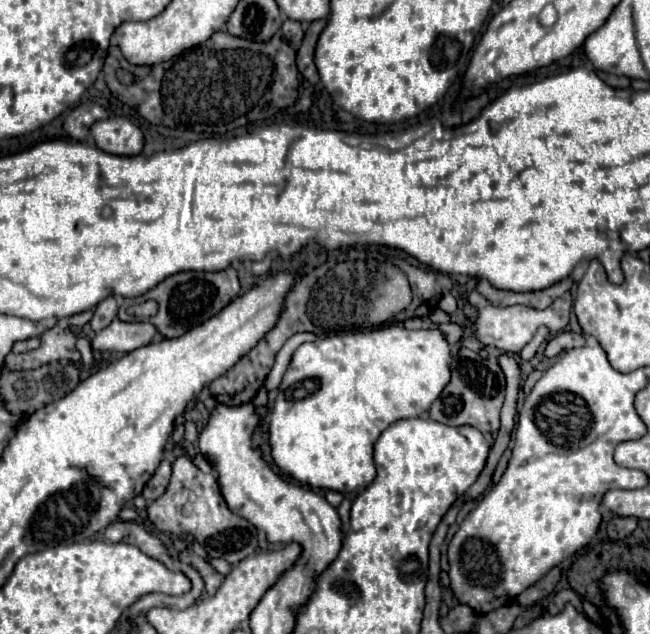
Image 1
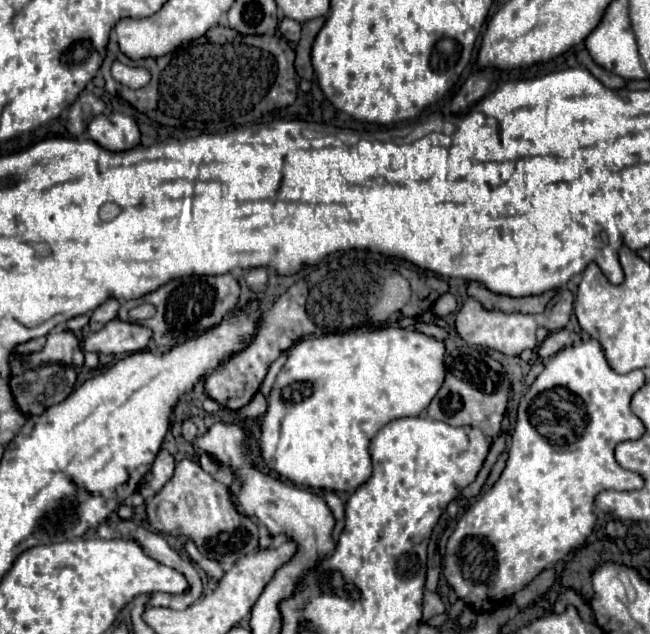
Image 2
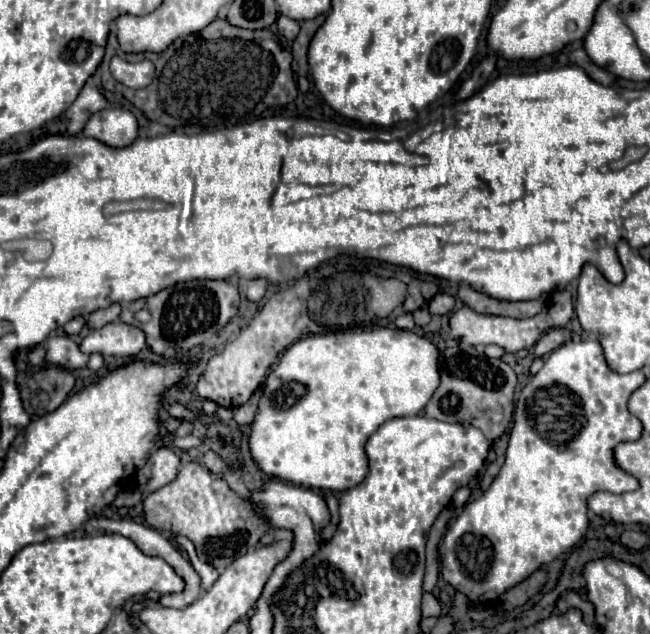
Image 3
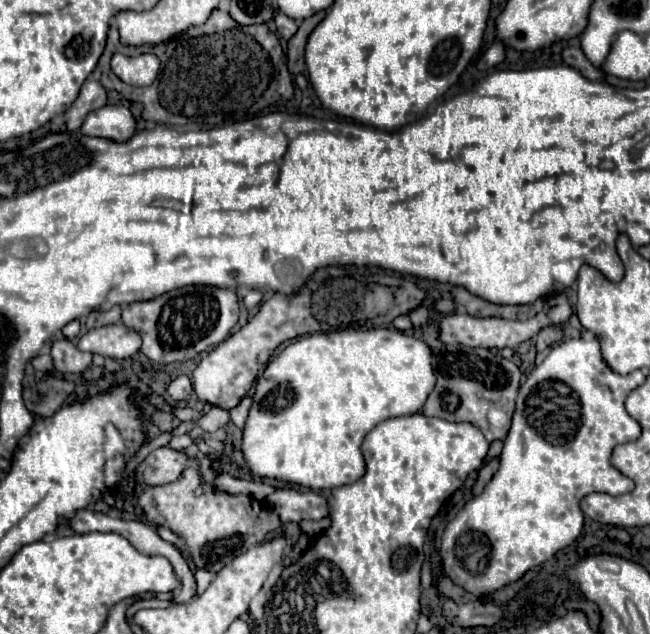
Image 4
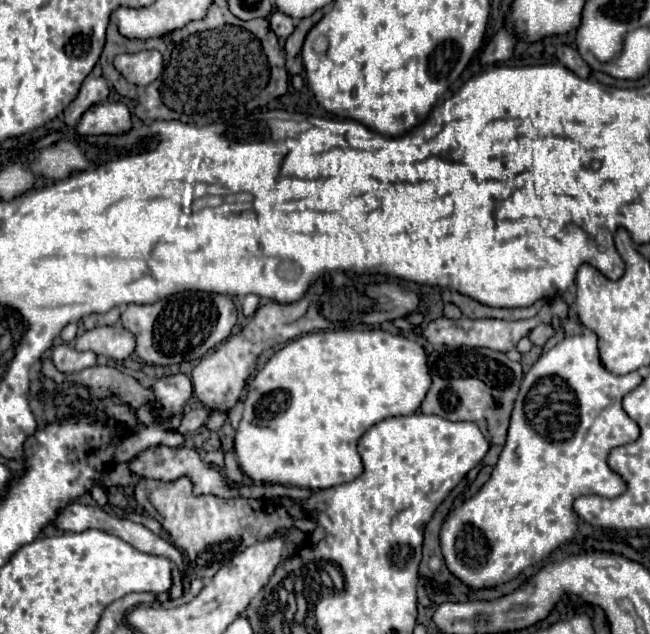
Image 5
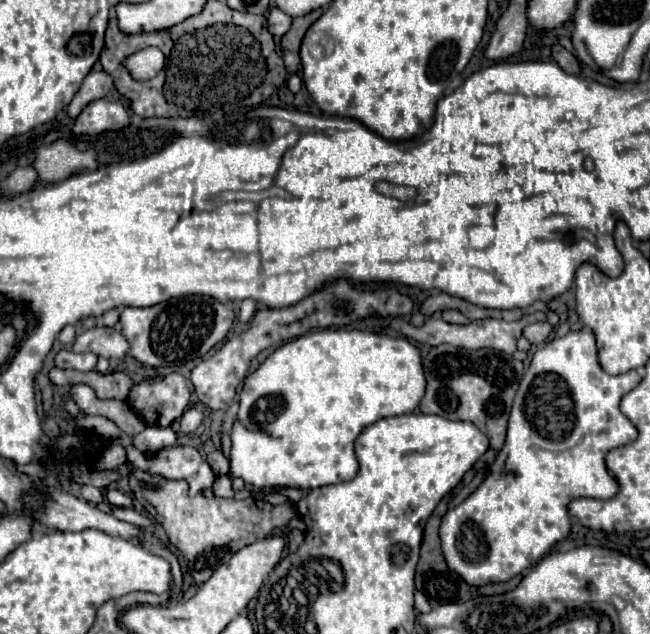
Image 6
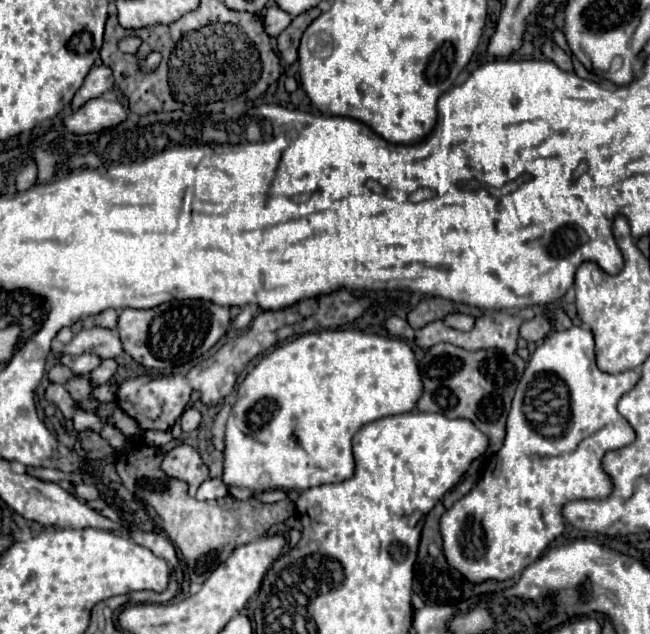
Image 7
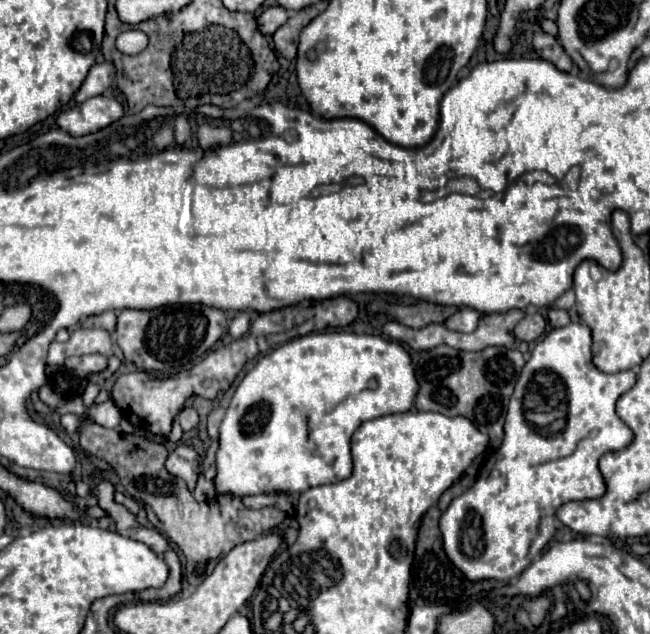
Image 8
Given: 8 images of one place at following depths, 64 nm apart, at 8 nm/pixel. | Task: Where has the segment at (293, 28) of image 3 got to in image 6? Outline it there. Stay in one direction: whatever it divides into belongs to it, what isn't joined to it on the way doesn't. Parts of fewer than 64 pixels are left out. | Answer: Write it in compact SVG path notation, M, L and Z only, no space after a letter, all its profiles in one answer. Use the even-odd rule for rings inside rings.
M278 8L270 10L270 14L268 14L268 30L272 32L272 36L276 36L276 38L284 36L290 30L290 26L292 26L292 18L288 14L280 12Z

